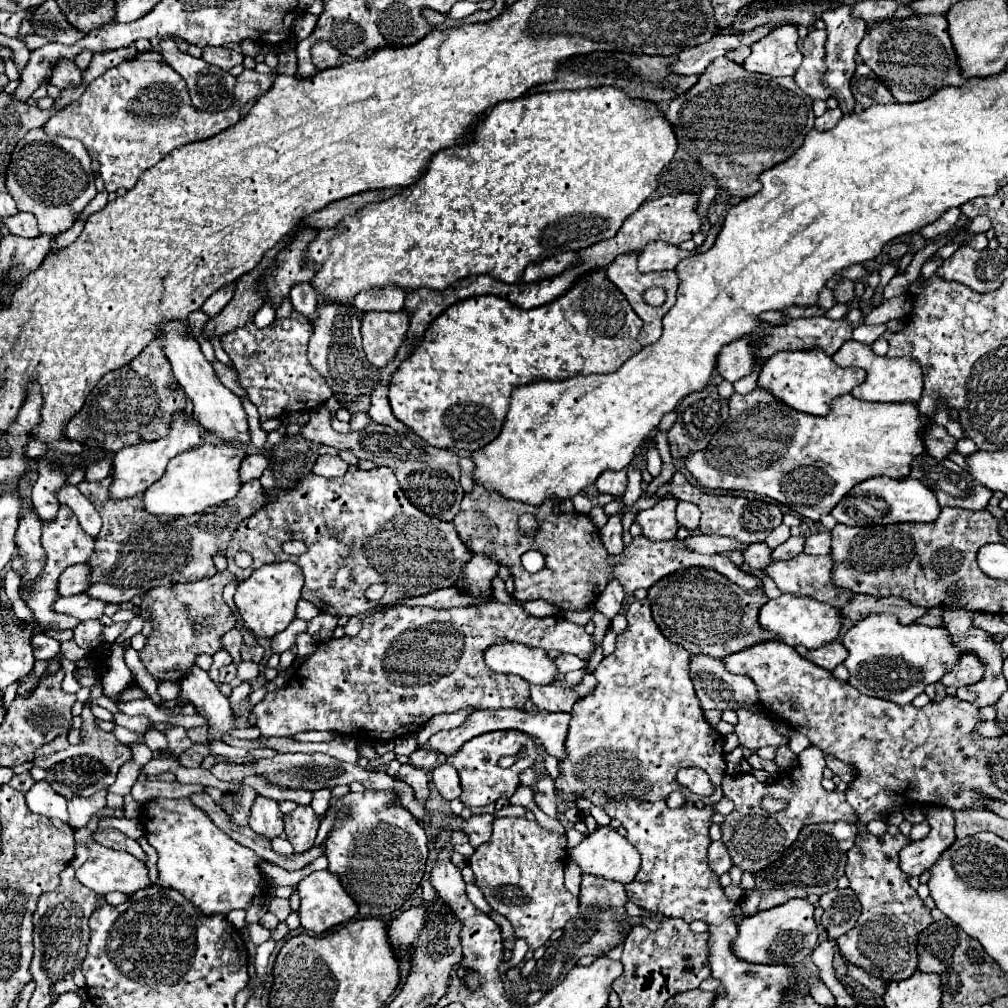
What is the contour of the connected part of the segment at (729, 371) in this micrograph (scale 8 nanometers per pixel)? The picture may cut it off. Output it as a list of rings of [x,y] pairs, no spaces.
[[[749,338],[735,340],[727,344],[717,356],[717,374],[727,382],[737,382],[743,376],[749,376],[753,368],[753,342]]]

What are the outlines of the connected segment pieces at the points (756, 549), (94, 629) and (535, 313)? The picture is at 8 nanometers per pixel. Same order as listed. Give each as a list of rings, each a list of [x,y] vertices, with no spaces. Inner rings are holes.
[[[753,544],[753,546],[749,546],[749,550],[743,552],[743,556],[745,556],[745,562],[759,572],[765,572],[765,568],[769,564],[773,564],[771,548],[767,544]]]
[[[87,620],[87,622],[79,622],[73,628],[73,640],[77,646],[81,648],[91,648],[93,642],[97,640],[97,636],[101,634],[103,626],[97,620]]]
[[[591,272],[587,276],[583,276],[565,296],[557,298],[551,304],[539,306],[539,308],[531,308],[531,310],[521,310],[513,304],[509,304],[505,298],[499,296],[477,296],[477,298],[469,298],[463,300],[459,304],[455,304],[453,308],[447,308],[437,320],[433,320],[433,324],[427,328],[427,332],[423,334],[421,342],[417,344],[417,348],[413,348],[413,352],[409,354],[409,358],[405,360],[405,364],[401,364],[401,368],[393,374],[391,384],[389,384],[389,402],[391,402],[391,410],[395,414],[395,418],[399,422],[403,422],[407,428],[411,428],[417,436],[421,436],[425,442],[433,444],[435,448],[455,448],[455,450],[479,450],[485,444],[489,444],[491,440],[497,438],[497,434],[501,432],[505,414],[507,414],[507,404],[511,398],[511,390],[521,386],[521,384],[529,384],[535,380],[567,380],[573,378],[577,374],[609,374],[615,372],[617,368],[621,368],[621,364],[625,360],[629,360],[631,356],[635,356],[641,346],[637,344],[637,334],[641,330],[641,318],[633,312],[633,308],[629,308],[629,302],[625,300],[625,296],[613,286],[609,284],[605,272]]]

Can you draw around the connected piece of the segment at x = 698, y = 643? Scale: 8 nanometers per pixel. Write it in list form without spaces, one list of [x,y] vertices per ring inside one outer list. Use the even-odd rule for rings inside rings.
[[[709,568],[677,570],[655,582],[649,588],[647,598],[651,602],[653,620],[657,622],[663,636],[683,646],[689,654],[707,654],[713,658],[725,658],[759,642],[779,640],[777,634],[763,630],[757,620],[761,606],[767,602],[763,590],[755,588],[751,592],[745,592],[735,582]]]

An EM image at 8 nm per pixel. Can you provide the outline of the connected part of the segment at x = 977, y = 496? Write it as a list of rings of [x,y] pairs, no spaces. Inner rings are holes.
[[[927,454],[913,460],[911,476],[917,478],[919,482],[923,482],[927,488],[931,488],[943,508],[951,506],[951,508],[965,508],[965,510],[985,510],[987,504],[989,504],[989,498],[993,494],[981,482],[973,480],[973,476],[969,472],[965,472],[961,466],[957,466],[955,462],[951,462],[951,460],[935,460],[935,458],[927,456]]]

